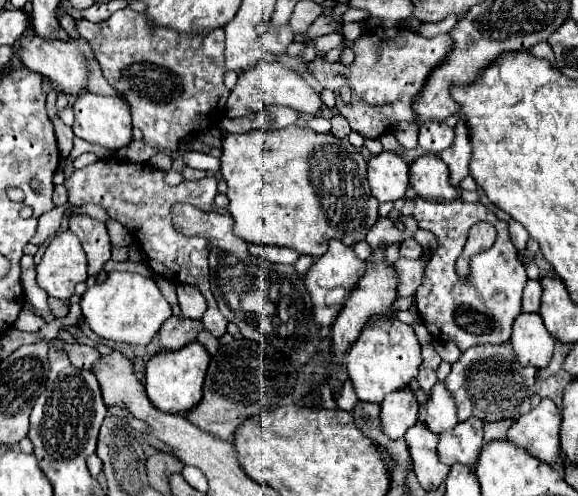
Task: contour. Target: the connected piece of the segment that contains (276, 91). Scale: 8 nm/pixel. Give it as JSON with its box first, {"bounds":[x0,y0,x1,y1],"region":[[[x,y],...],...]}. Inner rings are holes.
{"bounds":[227,59,323,117],"region":[[[261,59],[255,67],[251,67],[249,71],[243,71],[237,79],[235,91],[231,91],[229,101],[227,101],[227,115],[229,117],[243,117],[255,111],[263,111],[269,105],[285,105],[285,107],[293,107],[297,111],[303,111],[307,115],[315,115],[315,111],[323,105],[319,95],[309,87],[309,83],[295,73],[293,69],[277,63],[277,61],[267,61]]]}

